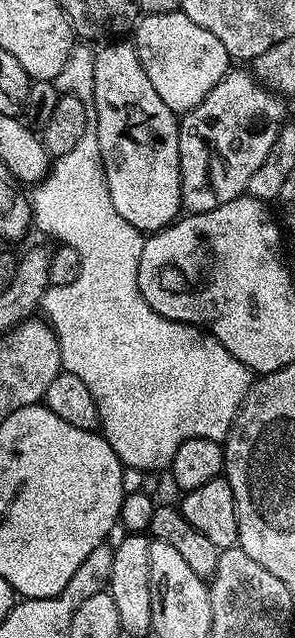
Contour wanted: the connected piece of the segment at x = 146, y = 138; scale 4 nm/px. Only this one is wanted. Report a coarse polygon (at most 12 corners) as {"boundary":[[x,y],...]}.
{"boundary":[[129,40],[98,49],[91,110],[111,204],[183,210],[179,118]]}

